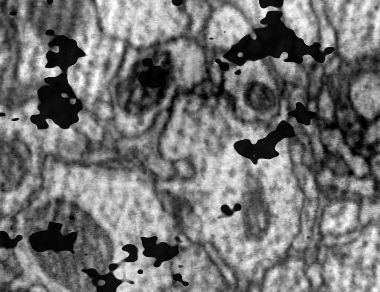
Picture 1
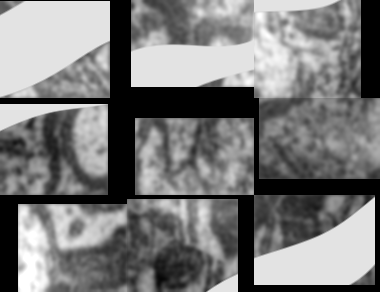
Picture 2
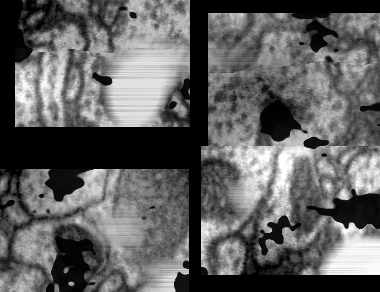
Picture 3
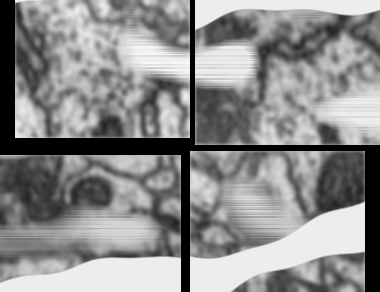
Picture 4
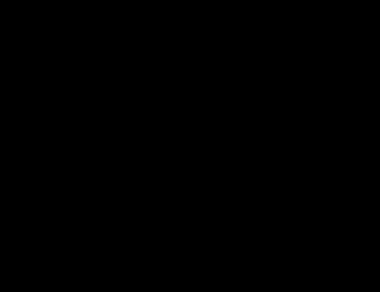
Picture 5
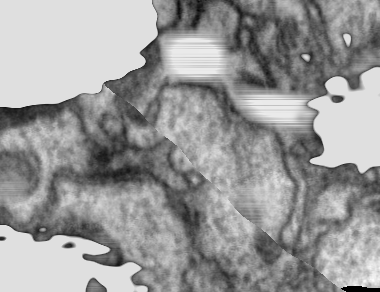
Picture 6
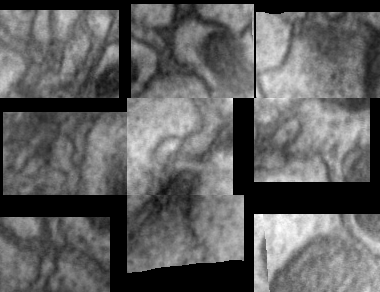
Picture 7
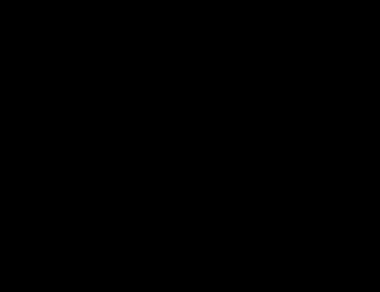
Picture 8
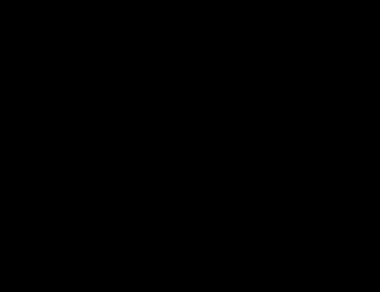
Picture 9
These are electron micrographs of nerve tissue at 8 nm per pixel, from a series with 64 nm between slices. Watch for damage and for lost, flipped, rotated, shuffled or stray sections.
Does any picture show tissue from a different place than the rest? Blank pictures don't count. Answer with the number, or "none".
2

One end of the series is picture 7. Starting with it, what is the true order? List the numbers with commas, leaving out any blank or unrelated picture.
7, 1, 6, 3, 4

